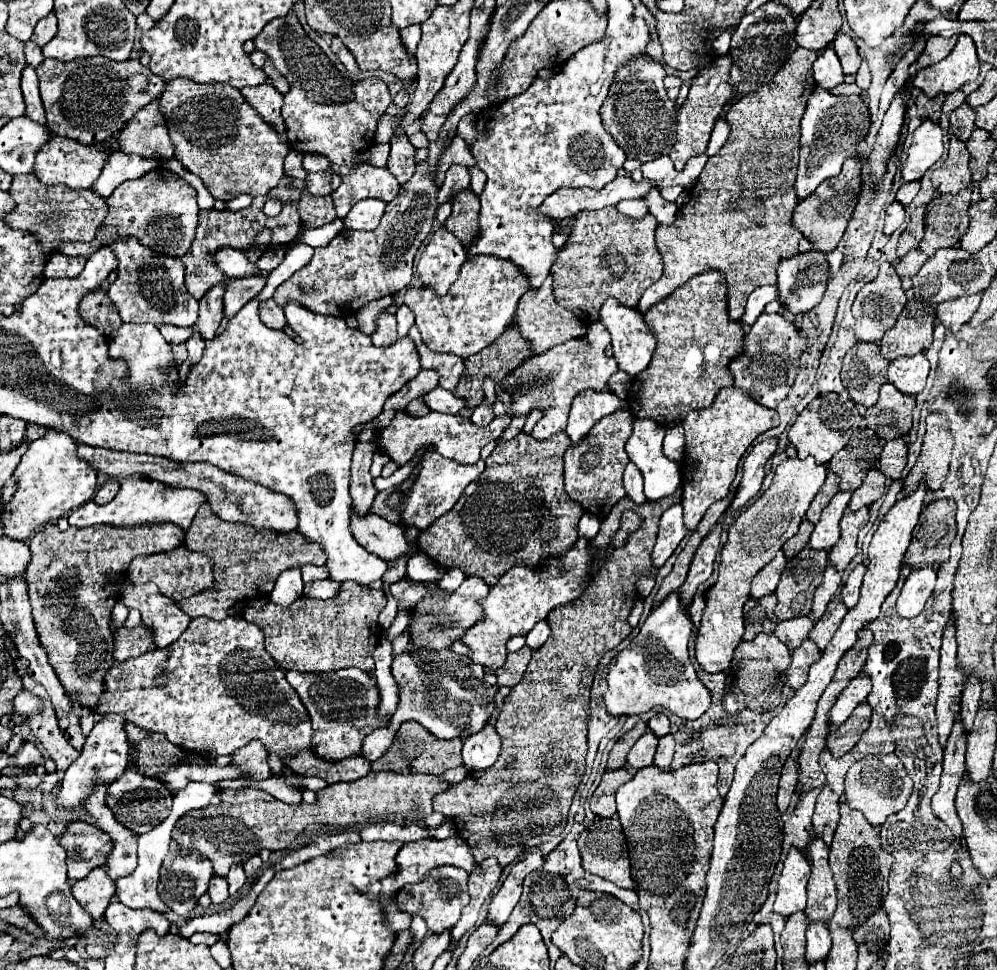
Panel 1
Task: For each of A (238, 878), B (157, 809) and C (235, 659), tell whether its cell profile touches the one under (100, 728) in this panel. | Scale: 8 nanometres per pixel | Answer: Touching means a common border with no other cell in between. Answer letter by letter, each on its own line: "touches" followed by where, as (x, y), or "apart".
A: apart
B: touches (119, 776)
C: touches (117, 713)

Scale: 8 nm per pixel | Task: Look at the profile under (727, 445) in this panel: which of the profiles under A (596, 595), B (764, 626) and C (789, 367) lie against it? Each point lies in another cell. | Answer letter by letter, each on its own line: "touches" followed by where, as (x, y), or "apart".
A: touches (682, 494)
B: apart
C: touches (754, 397)

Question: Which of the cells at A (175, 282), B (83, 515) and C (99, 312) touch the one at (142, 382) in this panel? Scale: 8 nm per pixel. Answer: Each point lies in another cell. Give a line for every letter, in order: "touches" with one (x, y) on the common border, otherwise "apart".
A: touches (142, 323)
B: apart
C: touches (116, 329)

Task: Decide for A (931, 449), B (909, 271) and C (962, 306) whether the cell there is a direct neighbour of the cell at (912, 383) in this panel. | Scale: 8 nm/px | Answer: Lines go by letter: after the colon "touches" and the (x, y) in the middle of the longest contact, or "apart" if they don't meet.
A: apart
B: apart
C: apart

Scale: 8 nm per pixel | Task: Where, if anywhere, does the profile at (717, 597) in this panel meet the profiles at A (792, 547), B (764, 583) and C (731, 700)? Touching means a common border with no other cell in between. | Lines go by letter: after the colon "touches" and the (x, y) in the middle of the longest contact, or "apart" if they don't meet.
A: touches (793, 534)
B: touches (760, 570)
C: touches (733, 656)

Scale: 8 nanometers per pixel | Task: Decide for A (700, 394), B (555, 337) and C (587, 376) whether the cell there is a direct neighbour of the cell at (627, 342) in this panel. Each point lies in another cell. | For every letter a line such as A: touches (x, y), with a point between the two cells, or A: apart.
A: touches (655, 342)
B: apart
C: touches (606, 330)

